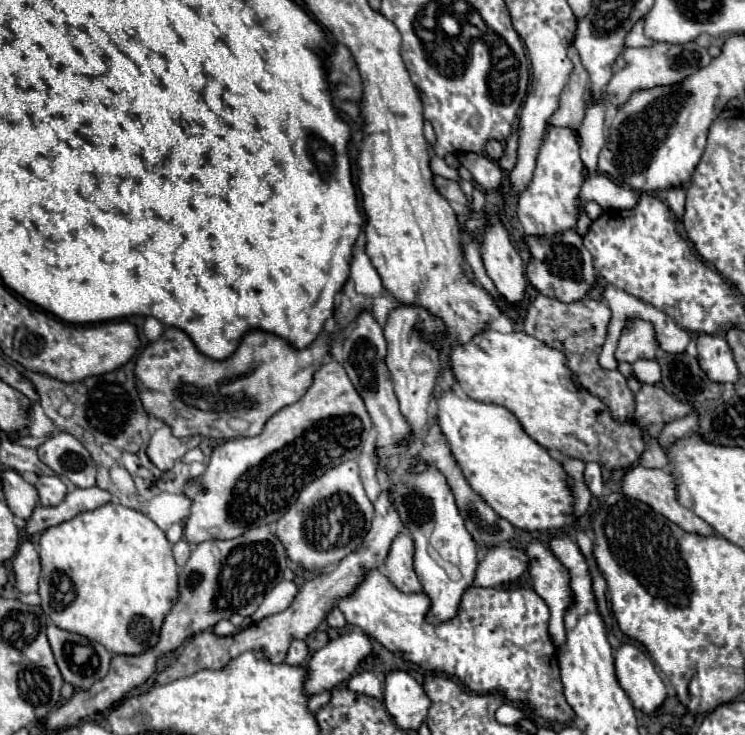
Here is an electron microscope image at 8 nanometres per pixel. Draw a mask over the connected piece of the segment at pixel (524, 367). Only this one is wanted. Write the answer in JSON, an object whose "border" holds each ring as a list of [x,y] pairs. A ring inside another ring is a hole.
{"border":[[[487,328],[475,334],[467,344],[451,350],[451,370],[459,388],[469,398],[505,406],[545,450],[559,450],[583,462],[599,462],[609,470],[629,468],[645,450],[641,430],[637,432],[633,422],[613,422],[607,406],[577,384],[567,368],[565,354],[525,332],[501,334]]]}

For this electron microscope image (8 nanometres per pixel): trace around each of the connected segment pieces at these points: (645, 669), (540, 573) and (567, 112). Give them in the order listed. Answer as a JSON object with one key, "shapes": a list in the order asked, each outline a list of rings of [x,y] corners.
{"shapes":[[[[621,644],[617,648],[615,676],[633,706],[645,714],[655,712],[667,698],[665,684],[655,670],[651,656],[635,644]]],[[[539,540],[529,542],[529,548],[525,548],[525,554],[529,558],[527,568],[529,568],[529,574],[533,580],[533,588],[547,602],[547,606],[551,610],[549,634],[551,634],[555,646],[561,646],[565,642],[563,614],[571,604],[569,572]]],[[[573,46],[567,48],[569,58],[573,60],[573,72],[571,78],[567,82],[567,86],[563,88],[561,96],[559,96],[559,108],[555,110],[555,114],[549,118],[549,126],[565,126],[571,130],[577,130],[579,124],[583,122],[585,116],[585,100],[583,100],[583,92],[587,88],[589,82],[589,74],[583,68],[579,54]]]]}

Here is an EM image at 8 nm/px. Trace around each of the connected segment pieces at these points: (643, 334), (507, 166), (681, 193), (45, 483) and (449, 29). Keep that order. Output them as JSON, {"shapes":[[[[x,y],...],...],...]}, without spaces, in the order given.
{"shapes":[[[[629,320],[619,338],[615,358],[619,362],[629,362],[629,364],[641,358],[655,360],[655,350],[657,350],[657,342],[655,342],[653,326],[645,320]]],[[[513,134],[509,138],[509,142],[505,142],[505,152],[503,152],[503,156],[501,156],[501,160],[497,164],[503,170],[513,170],[515,162],[517,162],[517,134]]],[[[671,188],[665,192],[663,198],[665,198],[669,210],[675,214],[675,218],[681,220],[683,212],[685,212],[685,190],[683,188]]],[[[39,476],[33,484],[41,506],[57,506],[67,496],[67,486],[59,476]]],[[[445,12],[445,14],[441,14],[439,16],[439,30],[443,32],[443,34],[461,34],[461,24],[459,24],[459,20],[457,20],[457,16],[453,16],[451,12]]]]}

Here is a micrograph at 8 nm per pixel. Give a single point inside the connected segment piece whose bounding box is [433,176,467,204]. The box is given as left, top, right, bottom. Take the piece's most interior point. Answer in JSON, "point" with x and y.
{"point":[448,188]}

